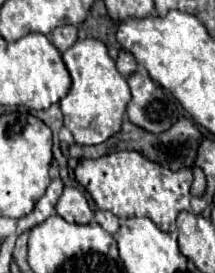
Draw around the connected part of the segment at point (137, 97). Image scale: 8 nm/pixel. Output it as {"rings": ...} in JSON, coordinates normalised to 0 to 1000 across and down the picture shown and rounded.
{"rings":[[[633,260],[595,282],[614,363],[595,377],[595,429],[623,458],[698,487],[781,480],[828,443],[819,370],[744,326],[679,267]]]}

